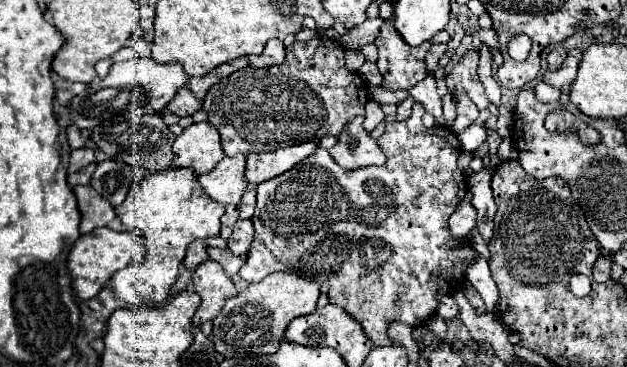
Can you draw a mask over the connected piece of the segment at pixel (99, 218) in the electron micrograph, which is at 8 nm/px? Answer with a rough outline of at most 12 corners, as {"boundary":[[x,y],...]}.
{"boundary":[[73,187],[81,233],[107,225],[123,231],[107,199],[91,187]]}

